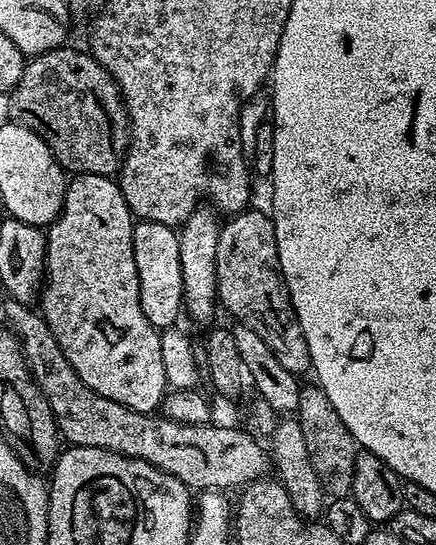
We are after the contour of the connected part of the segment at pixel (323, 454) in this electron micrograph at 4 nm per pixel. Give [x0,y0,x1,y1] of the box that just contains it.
[296,385,359,499]

